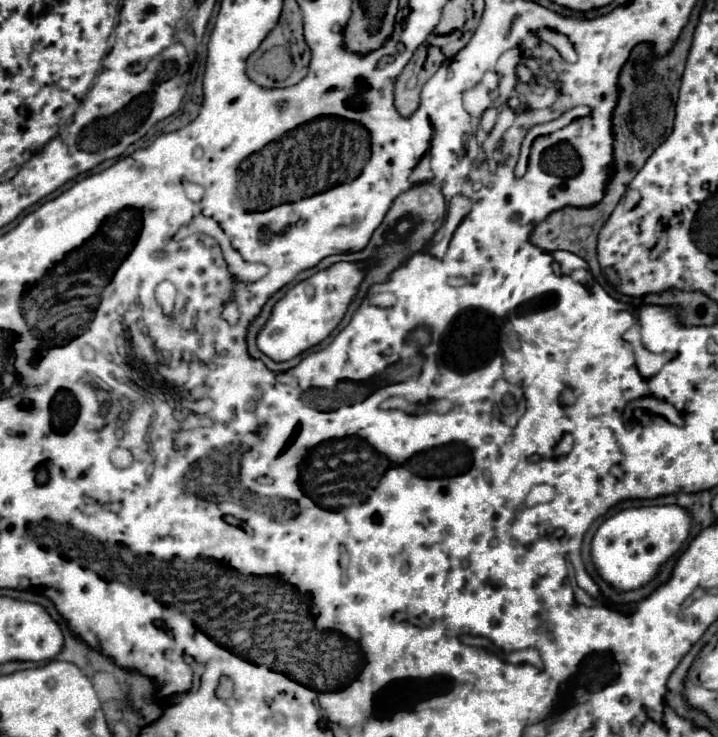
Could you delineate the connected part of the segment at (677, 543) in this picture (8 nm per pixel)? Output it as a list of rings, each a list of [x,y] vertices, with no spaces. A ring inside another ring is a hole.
[[[680,505],[630,507],[608,517],[592,539],[592,561],[598,575],[618,593],[634,591],[650,583],[658,569],[680,551],[690,535],[692,517]]]

